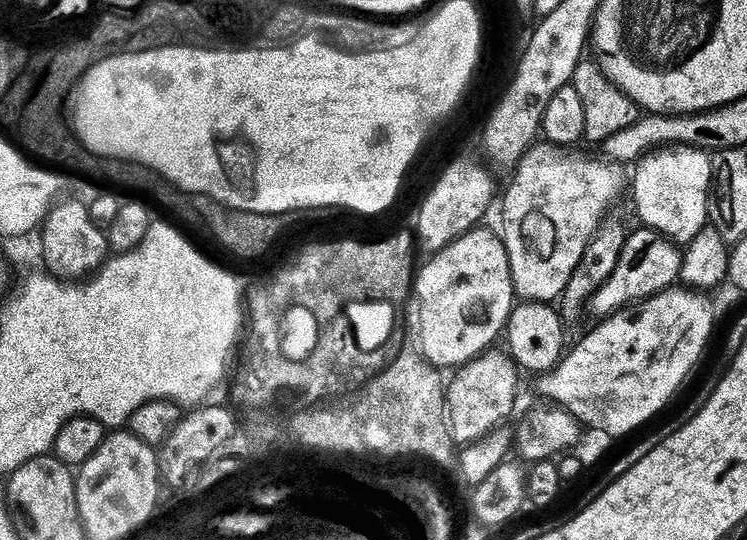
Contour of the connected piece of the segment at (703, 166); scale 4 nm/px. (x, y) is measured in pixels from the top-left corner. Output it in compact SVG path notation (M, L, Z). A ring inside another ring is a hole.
M686 144L653 150L639 161L636 172L636 212L645 229L660 232L687 246L710 224L708 195L714 188L714 164L707 151Z

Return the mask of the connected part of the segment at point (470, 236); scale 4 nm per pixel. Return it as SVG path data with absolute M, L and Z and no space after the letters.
M477 226L472 231L467 232L466 235L458 237L456 241L450 246L446 246L440 252L435 253L431 257L432 260L428 265L419 269L416 282L414 285L414 296L418 301L420 299L420 332L424 337L421 338L420 344L424 347L422 352L423 359L428 361L440 370L445 368L452 368L451 370L459 369L461 366L468 364L478 356L483 355L493 347L492 344L496 339L501 339L502 333L507 329L508 319L512 316L512 310L517 303L518 297L516 295L516 287L512 281L512 266L510 264L510 258L508 257L508 250L504 245L503 239L499 235L496 236L492 232L487 232L484 226Z

